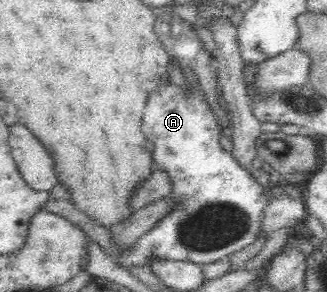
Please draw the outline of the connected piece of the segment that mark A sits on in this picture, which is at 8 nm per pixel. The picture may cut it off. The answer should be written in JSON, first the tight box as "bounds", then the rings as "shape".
{"bounds":[113,83,268,267],"shape":[[[178,83],[156,89],[156,93],[146,99],[146,109],[142,117],[142,133],[152,141],[152,159],[158,169],[163,169],[174,184],[171,185],[171,195],[177,201],[175,208],[163,219],[156,222],[134,245],[118,256],[113,256],[120,267],[146,264],[150,255],[160,259],[191,261],[195,264],[207,264],[250,245],[261,233],[262,213],[268,203],[266,188],[262,187],[251,174],[244,169],[230,152],[220,145],[220,130],[215,112],[206,104],[207,100],[195,88],[189,92],[180,89]]]}

